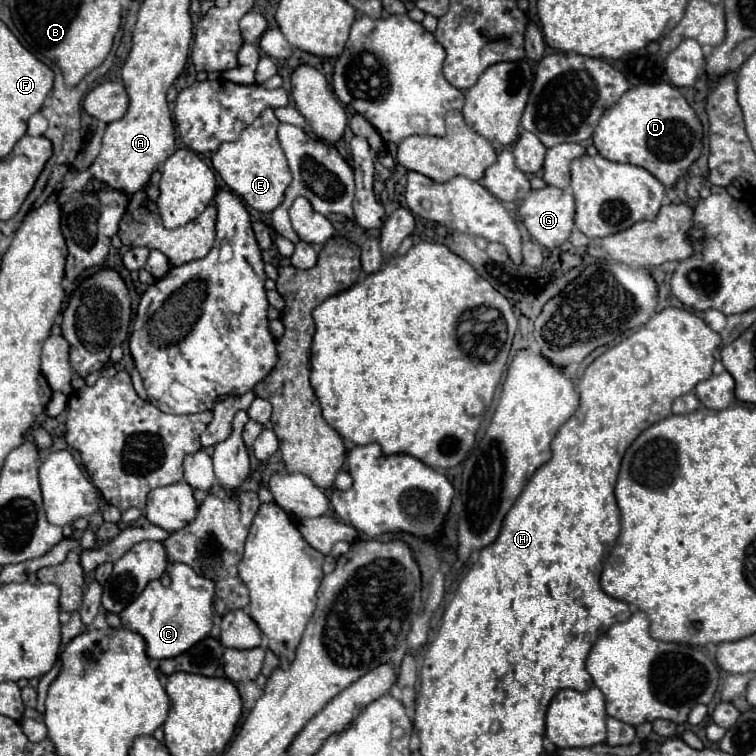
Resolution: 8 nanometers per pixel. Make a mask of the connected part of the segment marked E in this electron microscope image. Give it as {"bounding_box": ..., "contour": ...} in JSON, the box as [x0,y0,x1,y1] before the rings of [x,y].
{"bounding_box":[212,108,292,212],"contour":[[[266,108],[242,134],[236,142],[224,142],[212,156],[212,166],[226,182],[226,186],[238,194],[248,206],[258,212],[272,212],[284,200],[284,192],[292,182],[288,162],[284,158],[282,146],[276,138],[280,120],[274,110]]]}

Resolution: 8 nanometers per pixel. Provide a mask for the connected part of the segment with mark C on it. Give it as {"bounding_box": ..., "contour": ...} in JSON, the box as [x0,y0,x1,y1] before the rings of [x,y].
{"bounding_box":[120,564,214,658],"contour":[[[168,564],[166,568],[170,584],[162,586],[160,580],[152,580],[148,588],[120,612],[122,626],[140,634],[146,642],[148,658],[174,658],[190,650],[198,640],[210,636],[212,630],[212,598],[214,580],[198,576],[188,564]]]}

